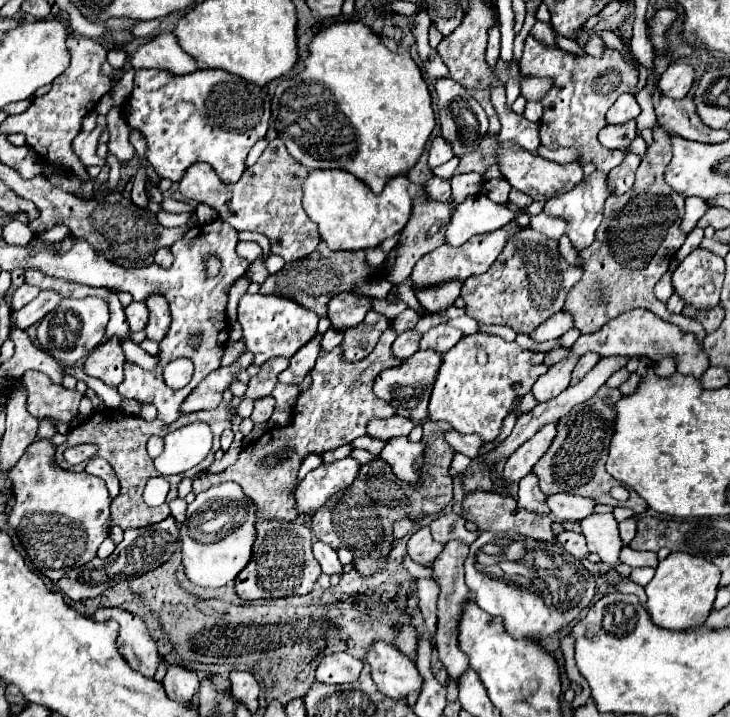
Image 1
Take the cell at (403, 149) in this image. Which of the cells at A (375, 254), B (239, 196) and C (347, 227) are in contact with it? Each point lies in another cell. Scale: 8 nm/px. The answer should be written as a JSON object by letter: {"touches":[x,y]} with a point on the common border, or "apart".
{"A":"apart","B":{"touches":[291,154]},"C":{"touches":[359,178]}}

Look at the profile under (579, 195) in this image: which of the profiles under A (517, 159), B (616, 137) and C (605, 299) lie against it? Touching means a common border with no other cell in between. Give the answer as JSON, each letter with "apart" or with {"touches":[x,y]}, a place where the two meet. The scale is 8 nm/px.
{"A":{"touches":[567,191]},"B":"apart","C":{"touches":[598,225]}}

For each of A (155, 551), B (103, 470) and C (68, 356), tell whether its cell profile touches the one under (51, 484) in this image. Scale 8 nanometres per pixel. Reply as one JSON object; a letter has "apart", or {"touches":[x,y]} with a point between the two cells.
{"A":{"touches":[75,568]},"B":{"touches":[102,480]},"C":"apart"}

